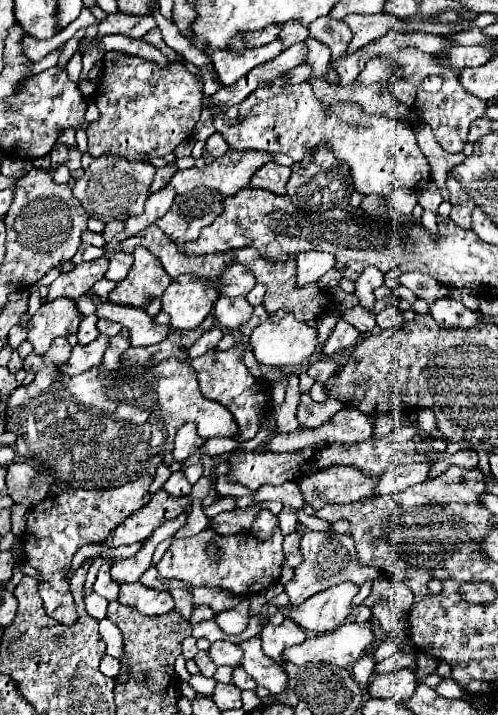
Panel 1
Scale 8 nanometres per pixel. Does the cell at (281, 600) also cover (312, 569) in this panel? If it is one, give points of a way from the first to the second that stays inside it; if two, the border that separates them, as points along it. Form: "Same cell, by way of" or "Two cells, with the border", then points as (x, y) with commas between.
Two cells, with the border (284, 592), (289, 597), (290, 603), (293, 606), (300, 606), (312, 595), (316, 595), (316, 593), (320, 593), (320, 591), (336, 584)

